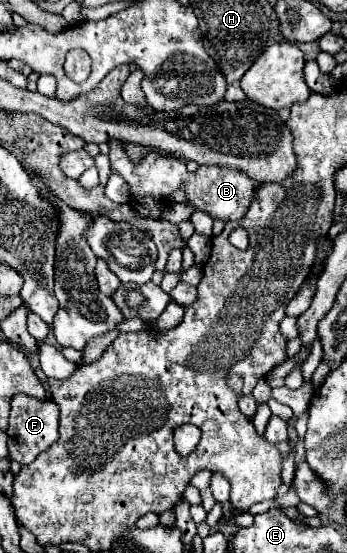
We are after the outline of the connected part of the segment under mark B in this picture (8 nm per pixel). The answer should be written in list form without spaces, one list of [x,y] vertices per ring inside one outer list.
[[[110,138],[110,166],[116,174],[120,174],[128,186],[132,196],[144,198],[144,196],[152,196],[158,202],[166,202],[172,198],[172,194],[176,190],[182,190],[186,194],[186,204],[194,206],[196,210],[208,212],[212,218],[220,218],[224,222],[228,220],[238,220],[242,218],[242,214],[248,212],[248,206],[252,202],[254,196],[254,188],[256,184],[246,178],[246,174],[242,174],[240,170],[230,170],[228,166],[200,166],[196,172],[188,172],[186,164],[180,158],[162,158],[162,154],[146,154],[146,158],[142,158],[142,162],[138,162],[138,166],[134,166],[134,162],[130,162],[130,158],[126,158],[122,146],[118,146],[120,140]]]

